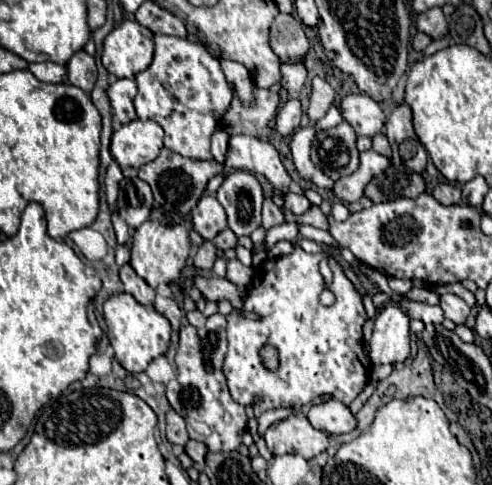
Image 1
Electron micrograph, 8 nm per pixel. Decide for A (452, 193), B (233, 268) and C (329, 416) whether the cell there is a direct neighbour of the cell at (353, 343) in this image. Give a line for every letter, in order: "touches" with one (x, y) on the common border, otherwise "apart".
A: apart
B: touches (252, 277)
C: touches (341, 402)

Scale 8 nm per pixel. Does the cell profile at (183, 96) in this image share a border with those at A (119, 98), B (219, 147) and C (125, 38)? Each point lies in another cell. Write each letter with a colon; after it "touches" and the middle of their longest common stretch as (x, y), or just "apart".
A: touches (134, 97)
B: touches (210, 139)
C: touches (151, 60)

